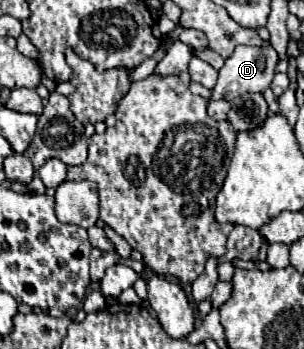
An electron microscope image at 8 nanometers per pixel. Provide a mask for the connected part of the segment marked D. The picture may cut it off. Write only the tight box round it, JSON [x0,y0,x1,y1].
[211,45,277,101]

